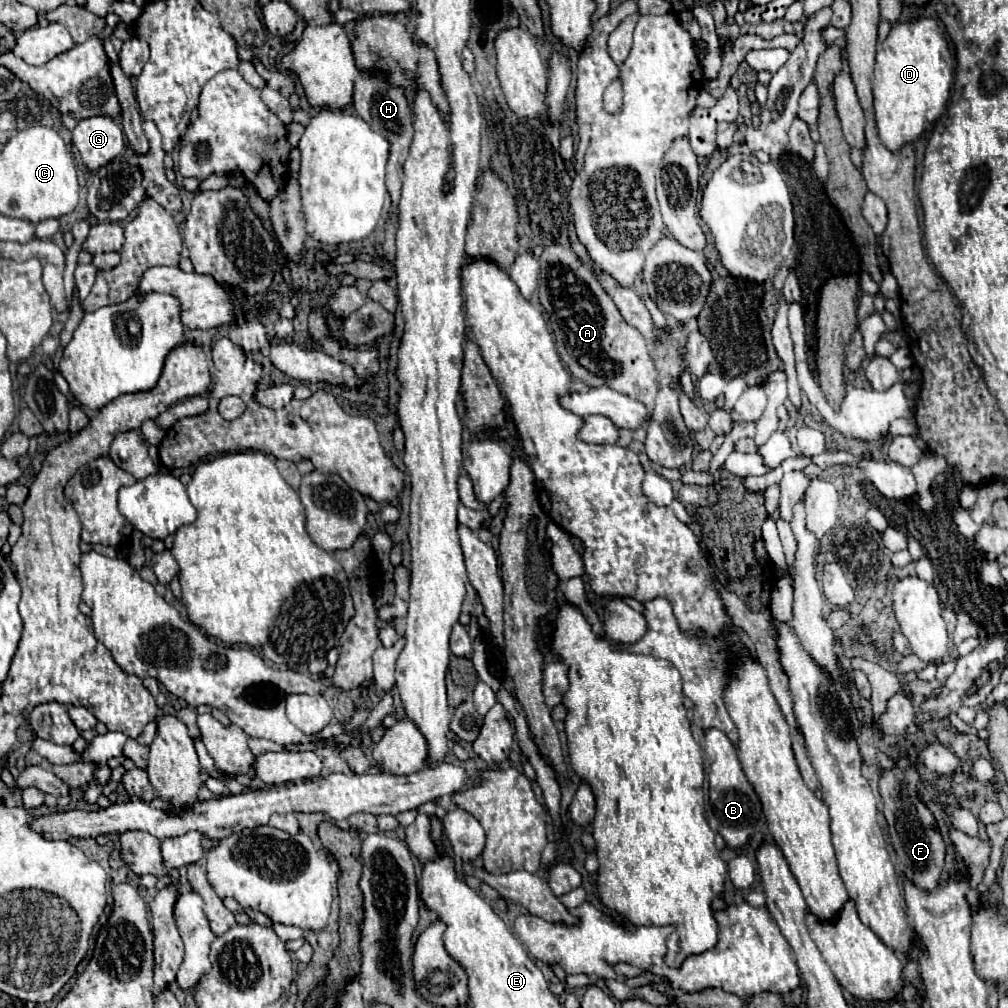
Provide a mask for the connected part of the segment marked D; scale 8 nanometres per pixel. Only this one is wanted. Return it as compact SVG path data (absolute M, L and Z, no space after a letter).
M917 18L893 24L887 38L879 44L873 72L875 116L881 142L899 150L905 142L913 144L929 122L945 110L949 86L953 82L953 58L943 32L933 18Z

